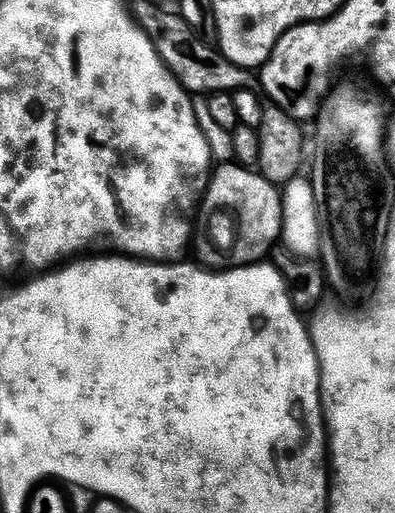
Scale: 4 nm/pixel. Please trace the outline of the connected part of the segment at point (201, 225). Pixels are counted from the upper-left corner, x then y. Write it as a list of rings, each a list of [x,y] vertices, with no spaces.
[[[223,162],[214,169],[211,184],[203,197],[201,211],[197,217],[197,235],[194,247],[199,247],[200,265],[212,270],[246,268],[248,264],[257,264],[268,259],[271,247],[280,243],[283,235],[283,197],[276,185],[270,184],[258,171],[238,168],[238,163]]]

